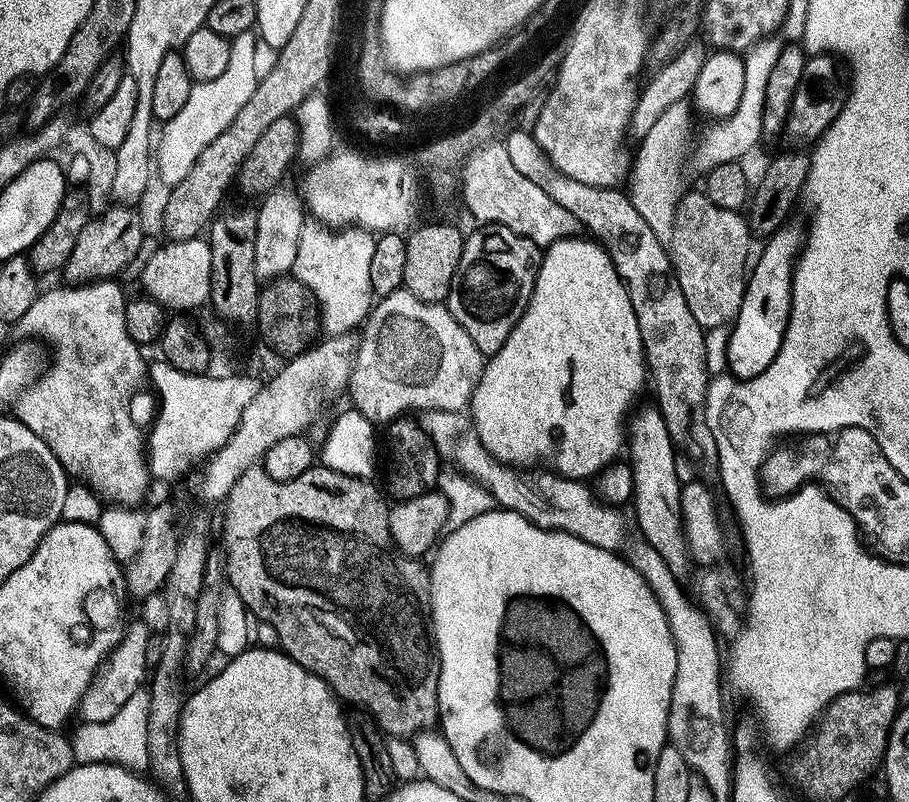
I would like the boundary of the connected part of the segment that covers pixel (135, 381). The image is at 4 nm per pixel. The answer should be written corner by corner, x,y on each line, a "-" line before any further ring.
112,278
103,280
93,280
85,282
79,286
64,286
68,288
52,288
49,292
41,291
36,297
34,306
30,306
30,310
26,310
18,323
18,329
24,338
36,338
32,336
41,336
46,343
52,347
52,365
45,367
42,374
37,375
32,381
28,389
24,391
16,399
14,405
15,419
22,421
26,426
30,426
30,430
34,430
34,434
38,434
38,438
42,438
44,442
52,450
58,458
58,462
63,466
64,471
69,477
75,478
77,481
83,482
89,486
102,501
112,506
140,506
143,505
144,495
148,492
148,480
150,481
150,469
146,459
146,436
136,425
136,420
132,417
132,395
136,392
136,387
140,384
140,379
145,379
146,364
144,368
144,356
141,345
135,344
130,338
130,334
126,334
126,314
124,313
124,305
126,303
126,295
122,289
116,285
117,281

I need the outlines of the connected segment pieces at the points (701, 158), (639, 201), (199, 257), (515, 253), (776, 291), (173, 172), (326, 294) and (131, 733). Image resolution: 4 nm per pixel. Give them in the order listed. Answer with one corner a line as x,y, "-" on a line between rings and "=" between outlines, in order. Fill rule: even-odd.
772,36
761,40
745,55
746,83
738,106
732,114
713,123
716,125
701,138
700,145
697,146
696,153
692,156
692,168
696,172
700,172
699,174
706,174
714,166
721,165
723,162
741,161
744,158
743,155
761,141
762,106
765,102
766,83
784,45
782,40
776,39
777,37
=
681,102
670,106
650,126
650,134
646,134
639,141
640,149
636,152
636,161
630,164
630,179
626,184
626,193
632,200
634,207
646,218
646,223
657,234
665,245
671,245
672,231
674,230
675,210
680,202
682,187
680,188
680,176
676,173
676,152
684,148
688,140
688,108
687,103
-
632,176
632,181
631,180
=
207,239
174,240
164,242
164,245
149,258
140,272
140,284
143,295
151,300
157,300
168,310
188,310
199,304
207,305
212,298
210,278
212,266
210,264
210,246
=
485,223
476,229
477,232
467,233
454,282
450,282
446,307
487,358
502,350
506,338
522,318
534,294
542,248
502,224
=
793,226
779,228
763,241
760,257
755,257
746,276
744,297
738,314
730,324
728,369
736,380
753,380
774,362
784,341
792,309
792,270
802,247
802,232
=
247,31
245,34
233,37
230,42
228,64
222,75
217,76
214,80
195,83
186,100
186,105
182,106
174,118
163,125
164,133
158,136
154,164
158,169
158,174
167,184
177,184
182,182
182,178
186,178
186,173
190,171
190,166
194,166
198,154
202,154
202,150
206,146
210,146
210,142
214,142
214,138
218,138
218,134
222,134
222,130
226,130
226,126
230,126
230,122
234,122
234,114
238,114
238,110
242,110
242,106
246,106
246,98
250,98
250,94
254,94
258,82
254,72
254,48
257,39
255,31
=
320,222
305,223
291,271
314,294
325,333
351,333
372,311
370,257
374,255
375,245
376,236
367,228
348,226
343,230
333,230
=
147,690
135,692
106,722
80,722
70,732
72,755
82,764
120,764
124,768
144,770
148,767
147,724
150,722
150,694

